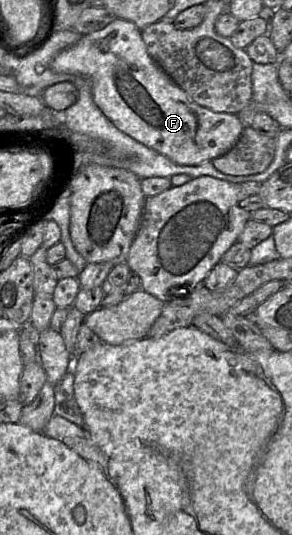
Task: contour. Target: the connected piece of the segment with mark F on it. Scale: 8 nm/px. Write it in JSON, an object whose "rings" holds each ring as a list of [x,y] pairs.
{"rings":[[[116,18],[110,24],[99,31],[82,36],[82,38],[73,46],[60,52],[51,62],[51,70],[56,73],[67,73],[81,75],[91,82],[91,91],[94,103],[99,107],[103,114],[117,127],[120,131],[128,134],[142,144],[165,155],[173,162],[179,165],[198,165],[227,153],[239,140],[245,124],[237,114],[224,112],[214,112],[211,109],[198,105],[191,100],[187,93],[180,88],[172,78],[151,58],[145,43],[141,37],[141,30],[131,21]]]}

